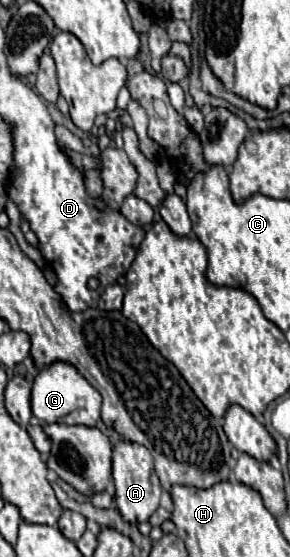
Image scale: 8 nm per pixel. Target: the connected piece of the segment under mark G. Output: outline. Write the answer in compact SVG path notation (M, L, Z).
M53 363L51 367L39 371L31 389L31 413L43 425L63 423L63 425L85 425L95 427L101 411L101 395L95 387L89 385L85 377L77 373L77 369L69 363Z

